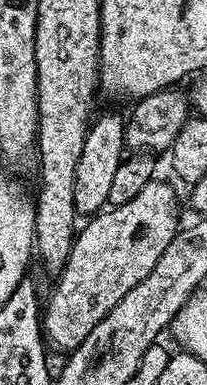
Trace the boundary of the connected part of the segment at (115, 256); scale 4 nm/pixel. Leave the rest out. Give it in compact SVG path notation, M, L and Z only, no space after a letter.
M159 181L145 184L129 204L111 206L94 215L88 221L91 223L76 233L69 260L58 274L56 282L59 283L51 299L48 302L46 299L41 314L43 332L52 347L55 345L62 352L76 350L85 336L105 320L107 313L153 272L153 264L169 248L181 226L179 202L174 188Z

